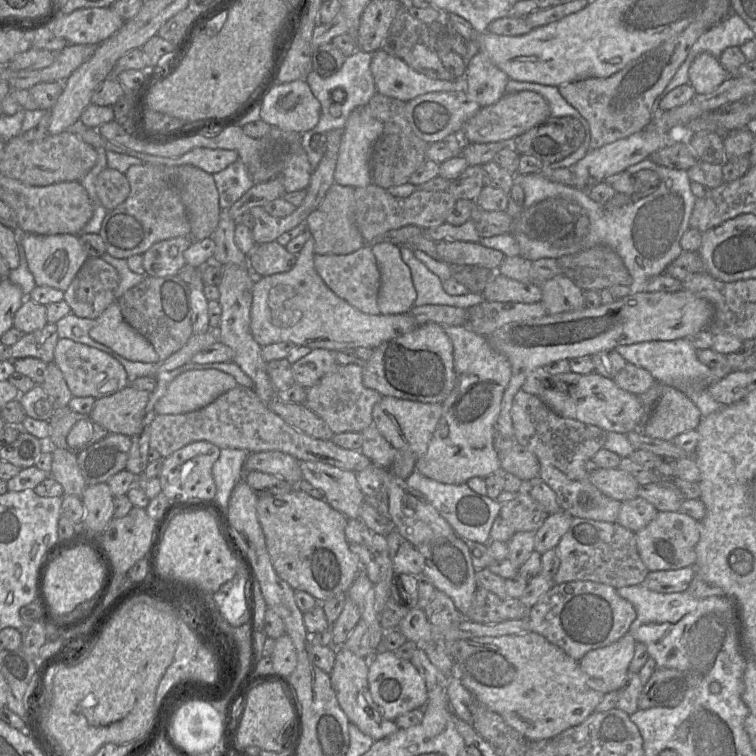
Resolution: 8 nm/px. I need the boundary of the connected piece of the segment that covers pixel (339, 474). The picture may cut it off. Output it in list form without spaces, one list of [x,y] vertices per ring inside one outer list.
[[[300,461],[303,479],[324,493],[324,500],[335,510],[341,512],[347,519],[360,517],[360,508],[365,501],[356,473],[347,471],[319,461]]]

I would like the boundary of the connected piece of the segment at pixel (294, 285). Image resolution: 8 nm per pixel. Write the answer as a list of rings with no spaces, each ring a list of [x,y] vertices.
[[[309,234],[291,270],[256,278],[250,330],[255,341],[262,347],[291,342],[297,346],[332,351],[358,347],[374,349],[419,326],[409,313],[371,315],[350,305],[325,284],[315,269],[314,256],[314,239]]]

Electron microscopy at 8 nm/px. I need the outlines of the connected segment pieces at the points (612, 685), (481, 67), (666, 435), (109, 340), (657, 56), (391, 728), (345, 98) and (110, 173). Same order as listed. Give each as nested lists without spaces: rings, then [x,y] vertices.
[[[631,633],[616,642],[586,653],[579,661],[590,686],[603,694],[620,691],[624,686],[634,655],[636,639]]]
[[[479,51],[466,62],[466,94],[481,108],[495,104],[504,96],[507,74]]]
[[[663,385],[659,400],[639,430],[651,438],[670,441],[696,429],[701,418],[700,410],[688,395],[673,386]]]
[[[117,300],[98,316],[89,335],[127,360],[145,363],[160,360],[151,343],[124,320]]]
[[[694,22],[674,38],[644,53],[610,77],[588,78],[558,86],[563,98],[589,124],[589,150],[627,138],[648,127],[655,100],[684,63],[693,44],[713,26]]]
[[[344,647],[336,648],[336,658],[330,681],[337,700],[349,721],[374,741],[386,738],[399,730],[394,721],[385,719],[373,701],[368,684],[369,660],[357,656]]]
[[[356,50],[352,55],[346,57],[342,67],[334,75],[322,77],[314,70],[307,75],[305,81],[321,105],[321,116],[317,125],[301,133],[302,147],[307,153],[312,171],[317,167],[325,152],[327,132],[333,129],[344,129],[350,113],[358,106],[366,105],[376,93],[370,69],[372,56],[371,52]]]
[[[107,167],[97,177],[96,192],[108,211],[123,203],[129,196],[130,190],[126,175],[116,169]]]

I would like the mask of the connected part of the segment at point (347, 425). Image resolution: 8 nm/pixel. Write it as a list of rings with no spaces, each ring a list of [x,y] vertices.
[[[357,363],[336,366],[307,389],[304,405],[321,417],[334,434],[362,432],[373,424],[373,408],[383,396],[364,385],[363,369],[364,365]]]

